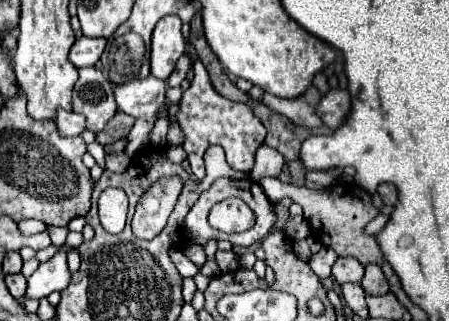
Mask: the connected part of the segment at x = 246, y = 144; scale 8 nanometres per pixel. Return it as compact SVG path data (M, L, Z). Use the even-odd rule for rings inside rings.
M194 61L194 79L190 87L184 91L180 103L176 121L182 129L182 149L188 155L190 169L194 177L200 181L204 179L204 161L202 155L208 147L220 145L226 153L226 161L234 171L250 173L254 167L254 153L264 143L266 129L262 121L252 113L252 107L248 103L238 103L222 97L210 83L208 73L200 61Z

